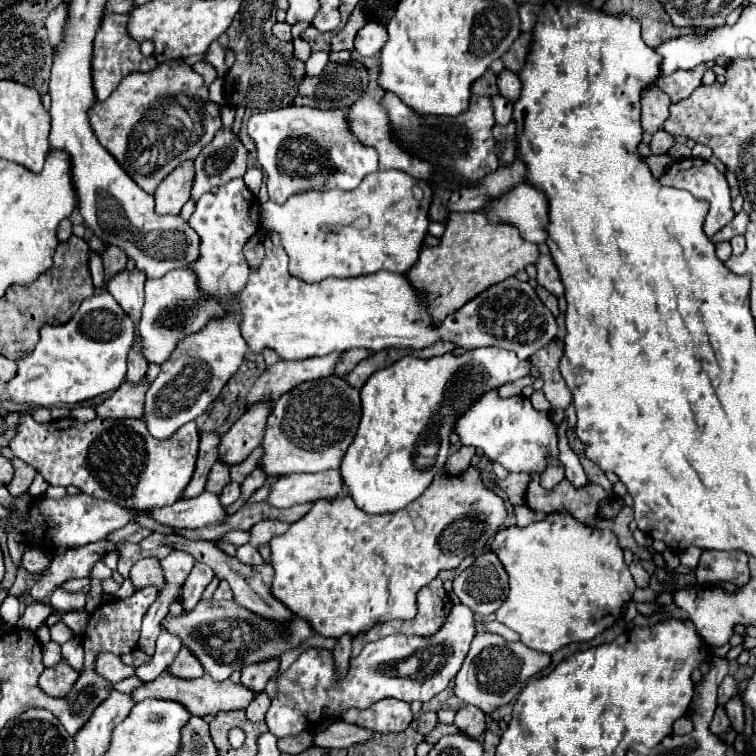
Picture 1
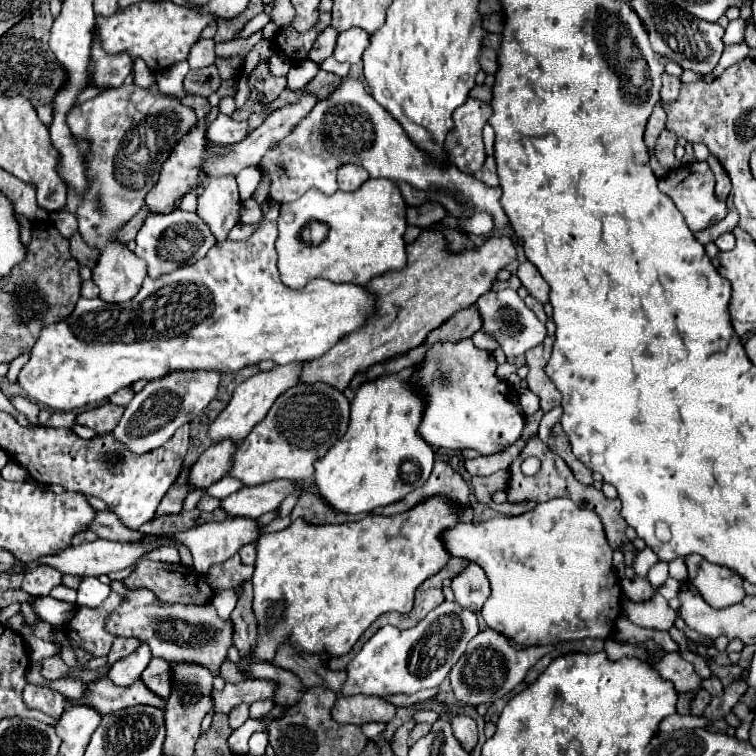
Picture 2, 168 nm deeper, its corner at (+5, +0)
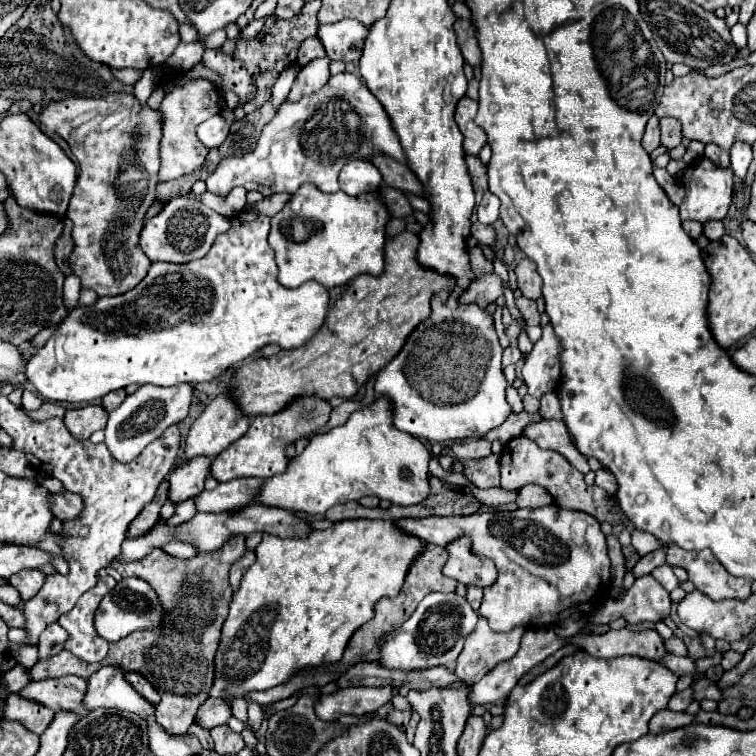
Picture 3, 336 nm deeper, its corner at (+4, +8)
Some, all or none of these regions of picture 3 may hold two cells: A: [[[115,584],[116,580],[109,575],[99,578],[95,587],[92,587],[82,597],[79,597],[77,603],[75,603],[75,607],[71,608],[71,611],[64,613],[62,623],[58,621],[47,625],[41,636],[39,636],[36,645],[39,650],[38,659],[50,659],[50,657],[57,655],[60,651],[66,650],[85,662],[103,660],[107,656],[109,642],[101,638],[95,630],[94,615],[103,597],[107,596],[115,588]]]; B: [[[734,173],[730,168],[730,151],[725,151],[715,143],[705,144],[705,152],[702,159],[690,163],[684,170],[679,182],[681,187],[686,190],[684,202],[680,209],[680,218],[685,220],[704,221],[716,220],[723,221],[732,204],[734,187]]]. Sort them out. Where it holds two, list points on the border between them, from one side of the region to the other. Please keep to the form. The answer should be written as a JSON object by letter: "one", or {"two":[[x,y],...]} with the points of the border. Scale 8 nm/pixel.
{"A":{"two":[[62,622],[63,628],[68,634],[64,642],[65,649]]},"B":{"two":[[703,156],[706,156],[720,166],[729,168]]}}

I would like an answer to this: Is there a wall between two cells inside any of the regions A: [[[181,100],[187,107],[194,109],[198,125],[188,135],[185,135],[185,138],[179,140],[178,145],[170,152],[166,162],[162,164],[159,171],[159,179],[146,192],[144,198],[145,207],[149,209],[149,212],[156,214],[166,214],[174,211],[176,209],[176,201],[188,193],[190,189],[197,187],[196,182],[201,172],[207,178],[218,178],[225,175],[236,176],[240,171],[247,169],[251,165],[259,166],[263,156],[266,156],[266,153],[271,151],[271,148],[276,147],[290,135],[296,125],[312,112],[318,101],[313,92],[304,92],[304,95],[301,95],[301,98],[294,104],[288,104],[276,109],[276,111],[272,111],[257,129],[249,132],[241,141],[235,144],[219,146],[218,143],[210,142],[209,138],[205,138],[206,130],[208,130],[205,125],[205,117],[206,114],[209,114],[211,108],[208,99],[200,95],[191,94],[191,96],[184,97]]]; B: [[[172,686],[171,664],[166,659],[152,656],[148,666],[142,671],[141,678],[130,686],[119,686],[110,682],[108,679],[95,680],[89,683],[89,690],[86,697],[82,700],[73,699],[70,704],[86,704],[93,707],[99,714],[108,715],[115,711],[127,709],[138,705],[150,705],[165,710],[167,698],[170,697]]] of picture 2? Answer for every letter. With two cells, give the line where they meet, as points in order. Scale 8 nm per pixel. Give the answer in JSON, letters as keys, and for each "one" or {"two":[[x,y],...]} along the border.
{"A":{"two":[[205,138],[201,156],[201,171]]},"B":{"two":[[141,677],[141,680],[155,694],[159,694],[166,699]]}}

